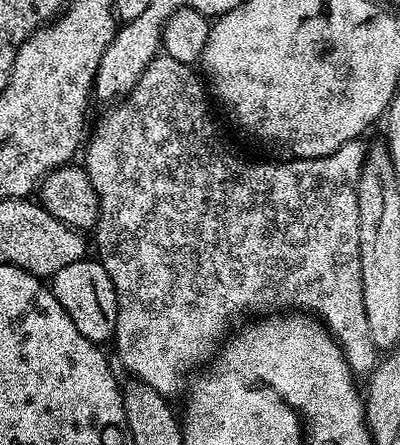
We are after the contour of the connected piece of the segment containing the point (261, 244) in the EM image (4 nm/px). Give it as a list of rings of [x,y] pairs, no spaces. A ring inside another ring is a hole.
[[[159,54],[156,58],[150,61],[150,65],[142,73],[142,77],[138,77],[138,85],[134,85],[134,89],[129,95],[123,96],[115,105],[109,106],[108,111],[100,119],[100,124],[96,129],[87,136],[86,146],[82,151],[82,166],[88,172],[90,177],[90,185],[94,185],[94,193],[98,193],[98,201],[100,202],[100,219],[96,222],[94,228],[94,236],[96,235],[96,247],[100,250],[98,254],[99,262],[103,263],[106,273],[110,273],[110,281],[114,281],[114,293],[118,297],[118,317],[116,318],[116,333],[114,336],[114,344],[116,343],[116,351],[120,354],[120,359],[124,362],[126,370],[132,374],[139,382],[150,385],[157,391],[158,394],[165,397],[173,397],[184,387],[184,378],[187,377],[188,371],[192,371],[199,365],[203,359],[208,359],[220,347],[220,342],[224,339],[224,334],[231,329],[235,323],[243,321],[247,315],[259,316],[261,313],[268,313],[271,307],[284,307],[280,309],[303,309],[305,312],[311,313],[318,317],[319,322],[330,332],[333,339],[340,344],[340,350],[344,352],[345,359],[348,360],[348,367],[357,376],[364,375],[364,377],[371,376],[372,372],[378,366],[378,349],[372,344],[370,337],[370,325],[366,325],[366,309],[362,305],[362,273],[360,272],[360,250],[358,249],[358,193],[356,186],[360,180],[360,170],[364,164],[364,156],[366,154],[366,147],[360,139],[351,139],[346,145],[342,145],[334,153],[330,153],[326,157],[314,157],[313,159],[289,159],[285,158],[283,161],[276,161],[280,163],[251,163],[248,159],[243,159],[240,155],[235,155],[230,148],[224,144],[224,139],[220,136],[220,131],[216,128],[216,123],[212,120],[212,111],[208,108],[210,104],[210,95],[206,90],[205,84],[202,82],[201,76],[196,75],[191,66],[182,61],[174,61],[174,57],[166,54]]]

